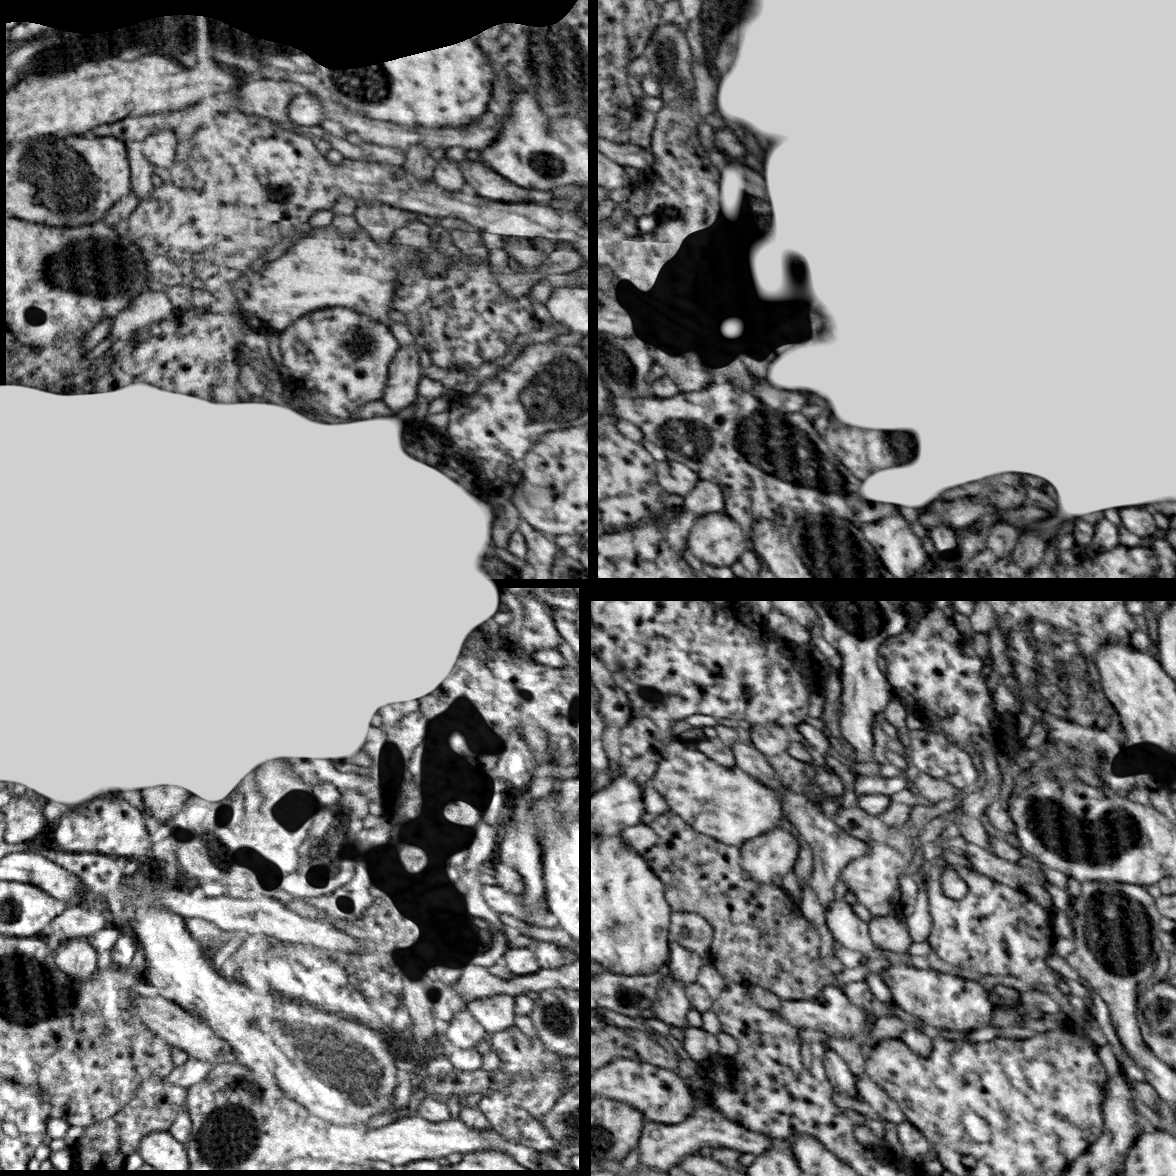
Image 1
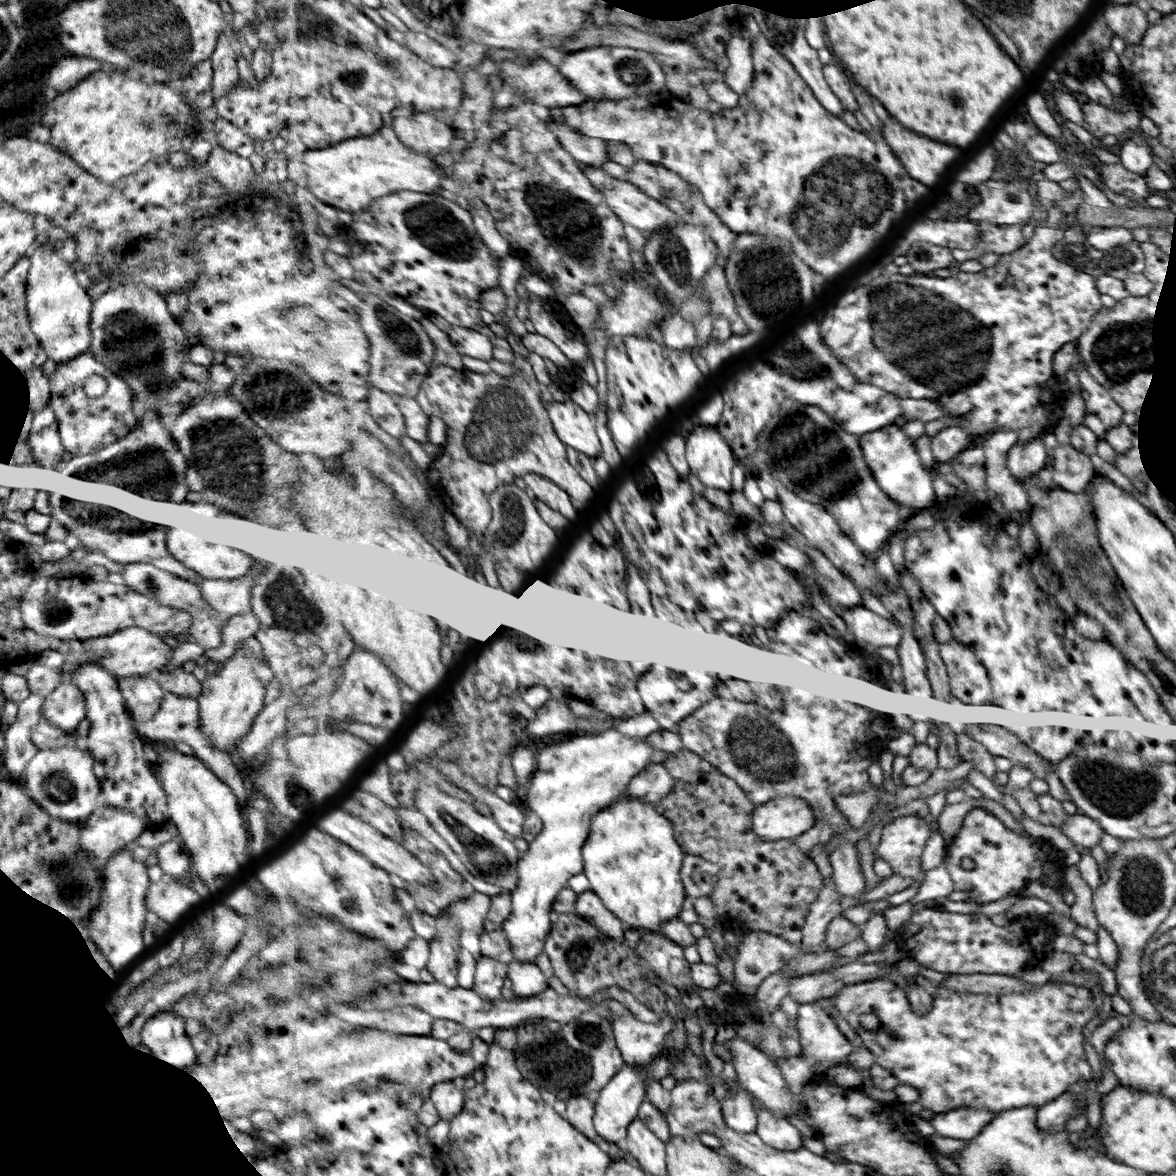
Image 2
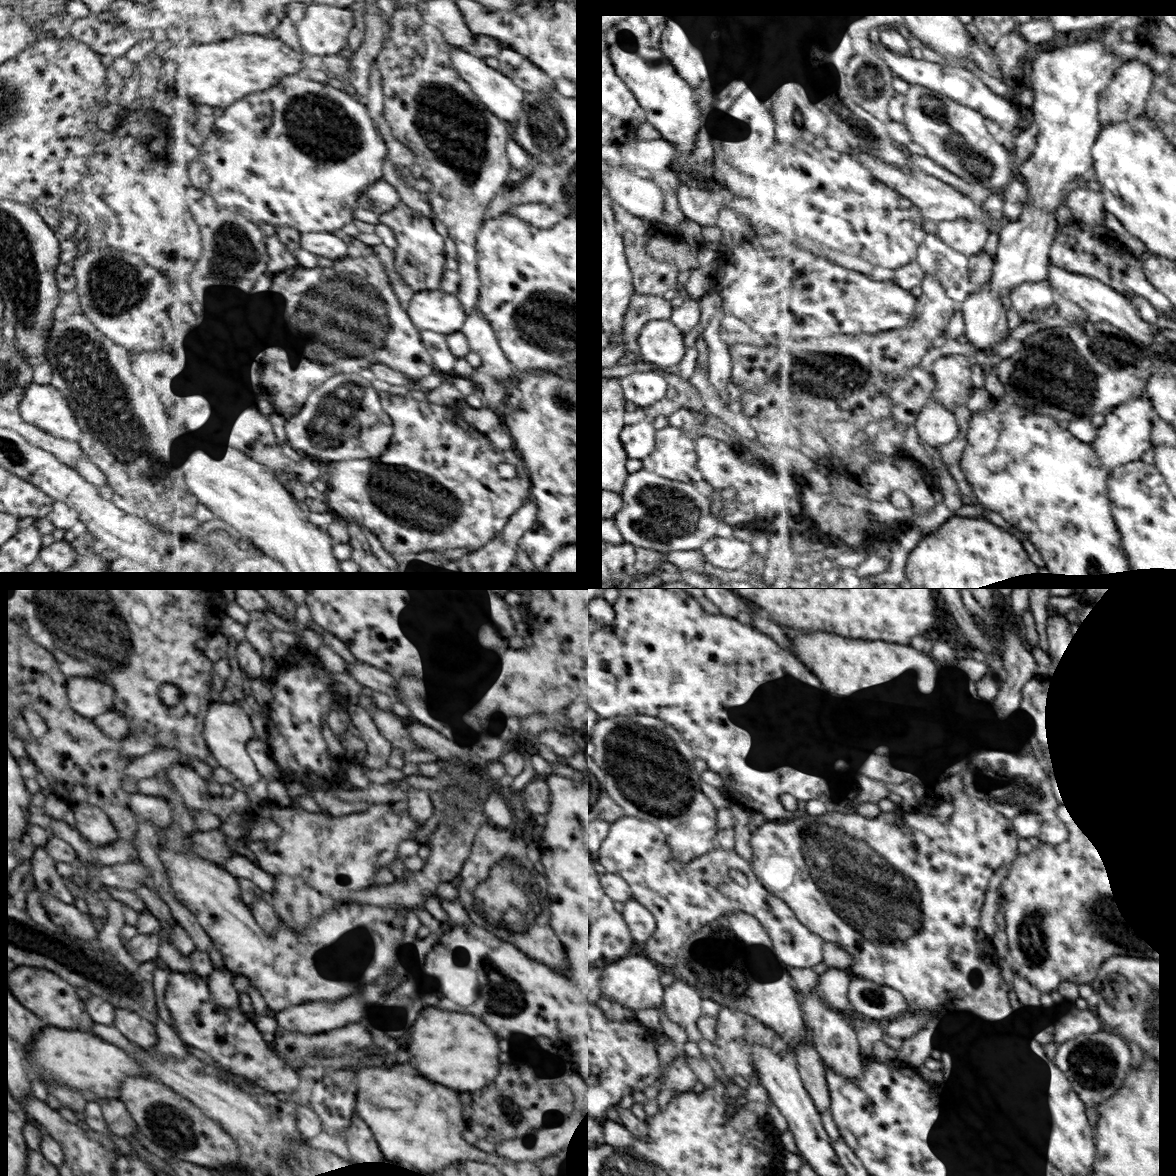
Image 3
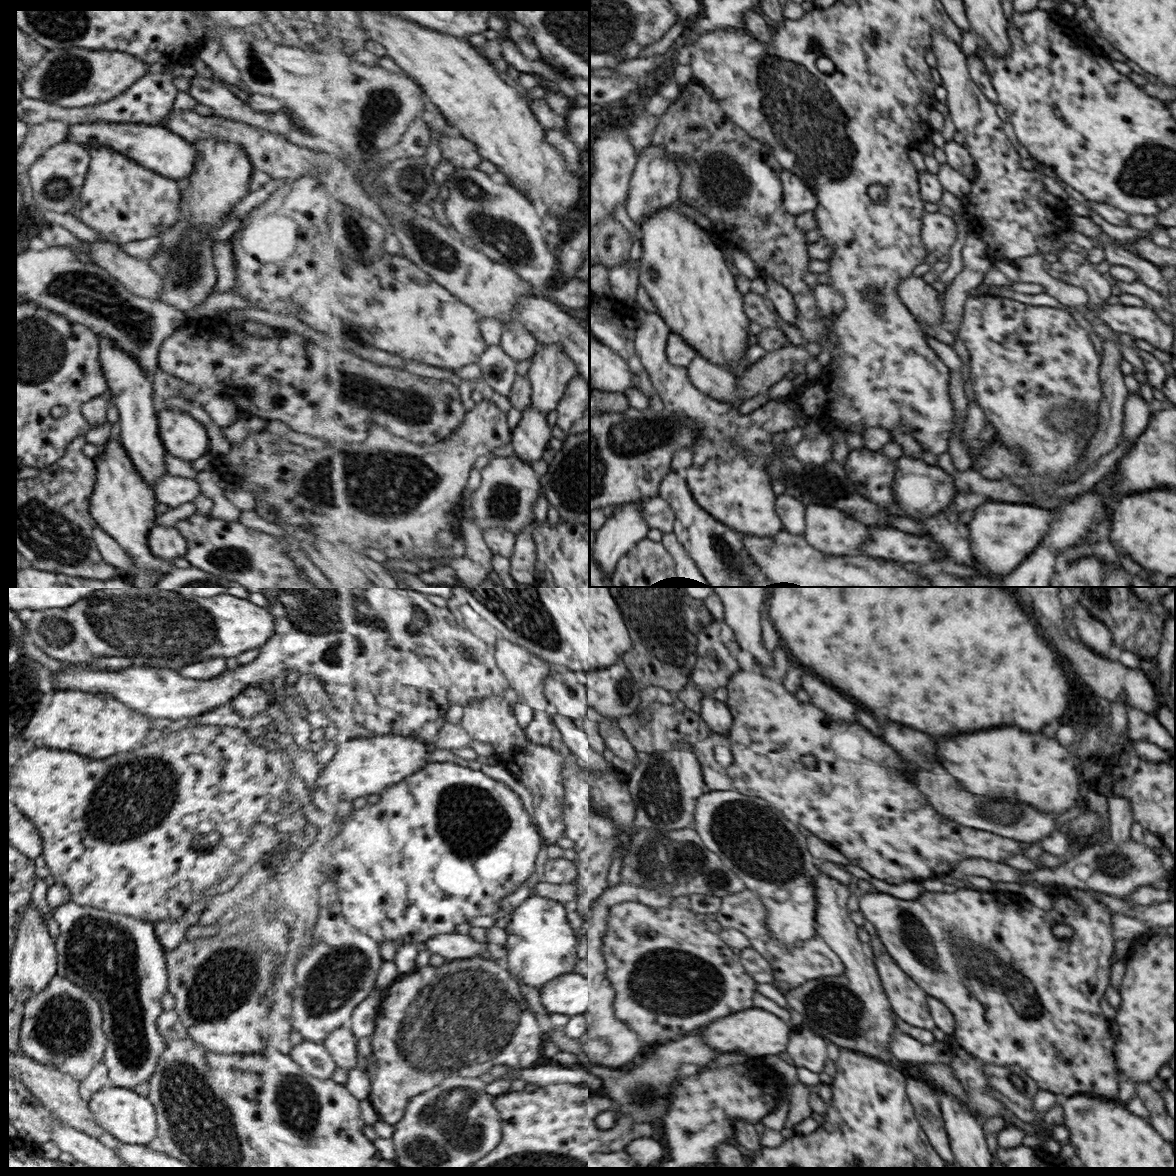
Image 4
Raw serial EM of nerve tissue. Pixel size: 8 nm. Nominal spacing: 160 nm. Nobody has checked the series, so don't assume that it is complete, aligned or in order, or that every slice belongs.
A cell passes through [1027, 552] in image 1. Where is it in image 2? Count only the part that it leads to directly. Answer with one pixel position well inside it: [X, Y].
[1024, 461]

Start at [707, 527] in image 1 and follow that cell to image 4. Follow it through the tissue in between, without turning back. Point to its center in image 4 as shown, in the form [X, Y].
[756, 1032]

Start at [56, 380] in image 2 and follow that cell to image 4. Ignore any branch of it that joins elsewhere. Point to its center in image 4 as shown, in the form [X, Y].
[58, 1025]

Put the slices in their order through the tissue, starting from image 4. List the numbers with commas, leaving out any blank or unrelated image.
4, 3, 2, 1

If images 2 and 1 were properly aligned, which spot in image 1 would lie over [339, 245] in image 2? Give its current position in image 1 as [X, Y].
[255, 371]

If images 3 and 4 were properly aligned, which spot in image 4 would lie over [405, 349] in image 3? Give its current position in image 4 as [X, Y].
[516, 1040]

